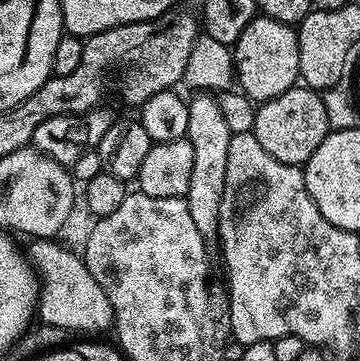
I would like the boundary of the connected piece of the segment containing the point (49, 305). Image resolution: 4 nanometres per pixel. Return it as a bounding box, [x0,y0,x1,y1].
[29,240,115,334]

